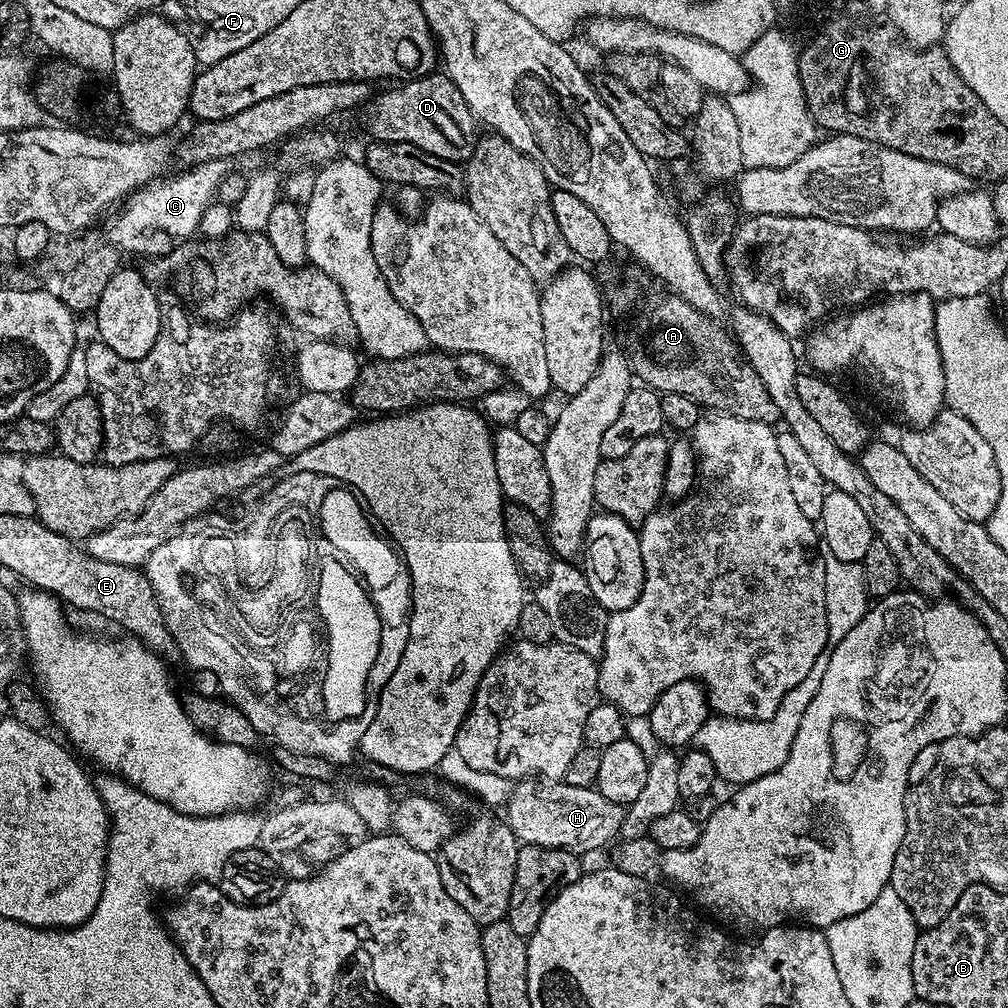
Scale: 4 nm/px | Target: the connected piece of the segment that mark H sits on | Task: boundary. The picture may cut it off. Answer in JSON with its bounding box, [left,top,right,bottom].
[506,778,626,854]

